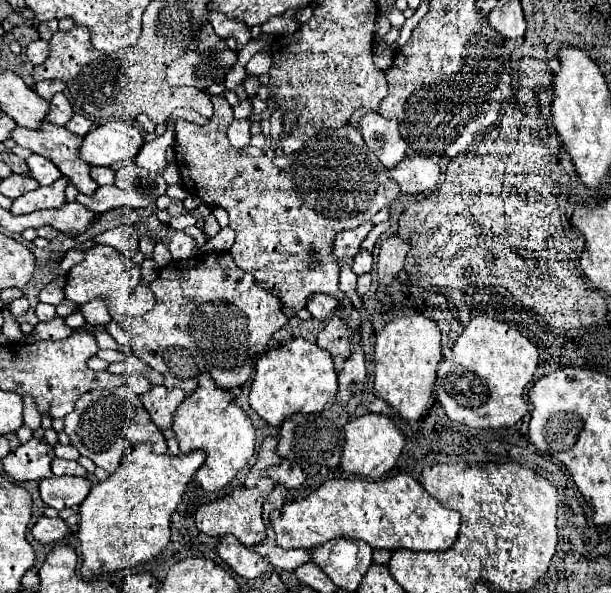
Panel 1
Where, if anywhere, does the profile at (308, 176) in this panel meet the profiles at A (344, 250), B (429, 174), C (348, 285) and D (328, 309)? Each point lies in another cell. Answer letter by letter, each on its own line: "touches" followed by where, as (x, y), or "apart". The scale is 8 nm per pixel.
A: touches (342, 231)
B: touches (393, 180)
C: touches (341, 289)
D: touches (326, 294)

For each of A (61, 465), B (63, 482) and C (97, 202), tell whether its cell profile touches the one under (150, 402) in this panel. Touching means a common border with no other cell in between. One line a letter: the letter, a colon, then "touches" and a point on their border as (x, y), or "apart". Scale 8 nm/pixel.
A: apart
B: apart
C: apart

